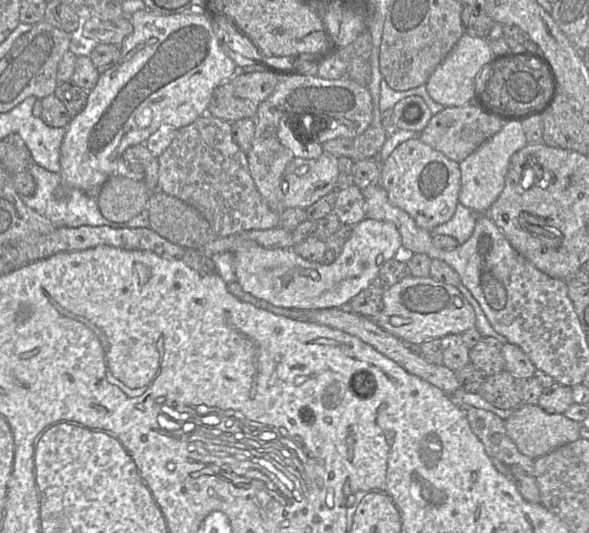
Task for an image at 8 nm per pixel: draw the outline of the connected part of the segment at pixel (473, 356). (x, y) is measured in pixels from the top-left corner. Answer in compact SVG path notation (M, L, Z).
M482 337L469 350L470 362L482 370L487 376L495 375L504 370L502 347L503 344L495 337Z

